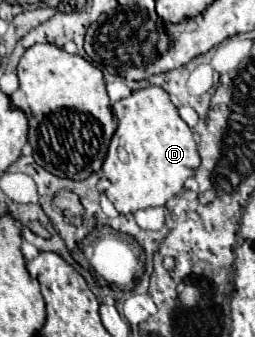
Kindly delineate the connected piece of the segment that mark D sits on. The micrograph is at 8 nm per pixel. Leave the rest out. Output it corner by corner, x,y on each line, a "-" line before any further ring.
160,86
136,90
128,98
114,102
114,114
118,118
118,128
102,166
104,178
110,180
110,188
106,190
108,200
120,214
166,206
166,202
184,188
184,182
194,176
200,166
192,130
180,118
168,92

